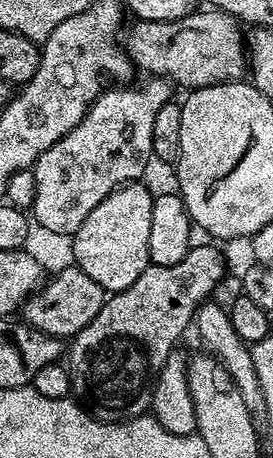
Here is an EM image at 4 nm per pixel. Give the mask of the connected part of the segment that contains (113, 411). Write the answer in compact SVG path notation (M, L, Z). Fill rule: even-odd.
M195 245L192 246L188 255L181 257L181 261L177 261L177 265L149 265L145 269L145 273L141 273L141 277L137 277L137 281L133 281L133 285L129 285L129 289L114 292L104 302L101 313L97 313L97 317L93 317L93 321L89 321L89 325L85 325L85 329L78 331L70 340L69 355L71 351L71 363L69 362L69 370L71 372L71 389L74 398L82 401L87 410L103 423L124 423L126 419L135 419L138 415L148 414L151 410L151 398L153 397L153 389L155 388L155 378L161 373L165 361L176 350L175 342L178 341L179 335L183 335L186 331L189 331L200 305L210 300L211 290L215 288L217 281L223 279L224 274L225 268L223 268L222 253L215 247L199 247L199 245Z

